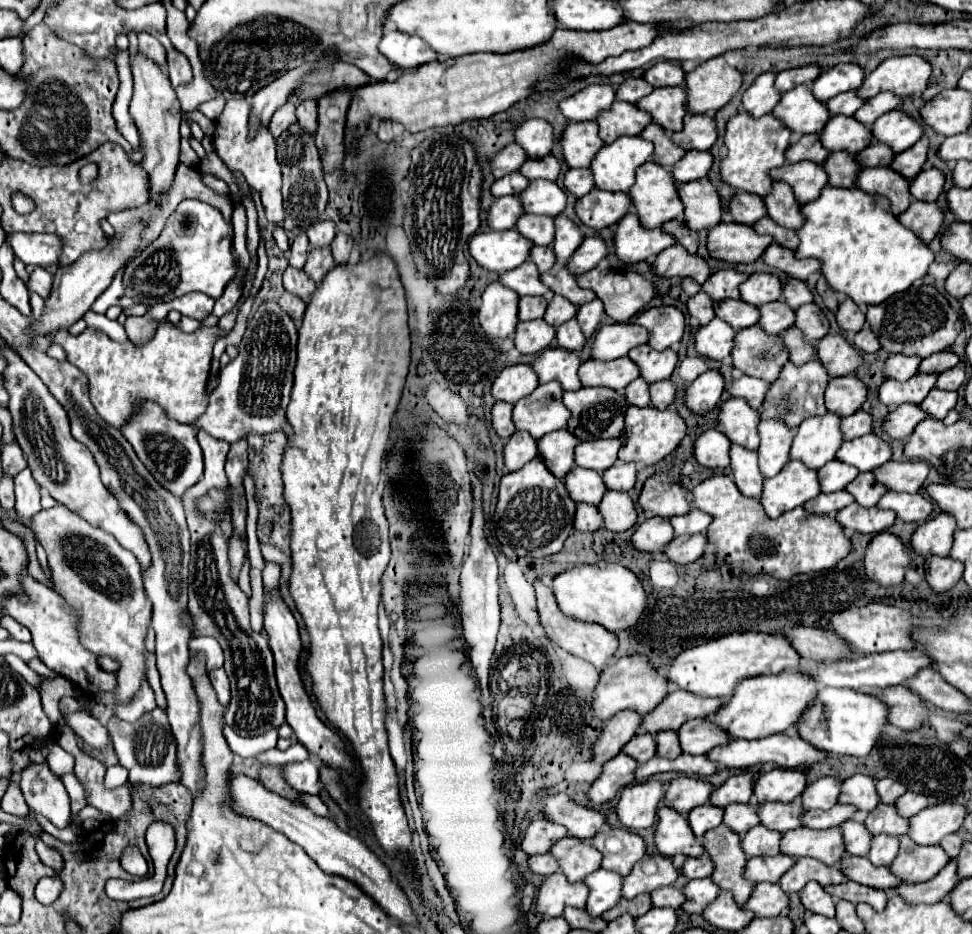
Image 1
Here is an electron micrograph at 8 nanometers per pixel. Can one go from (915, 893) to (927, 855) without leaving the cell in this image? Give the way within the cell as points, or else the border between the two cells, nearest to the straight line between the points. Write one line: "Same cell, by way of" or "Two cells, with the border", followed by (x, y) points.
Two cells, with the border (903, 883), (918, 884), (933, 880), (945, 868), (949, 860), (952, 859)

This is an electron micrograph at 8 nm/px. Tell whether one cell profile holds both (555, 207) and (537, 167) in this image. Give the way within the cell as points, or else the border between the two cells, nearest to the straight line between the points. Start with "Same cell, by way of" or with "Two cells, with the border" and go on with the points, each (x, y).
Two cells, with the border (530, 181), (539, 178), (546, 178), (547, 180), (555, 181)

